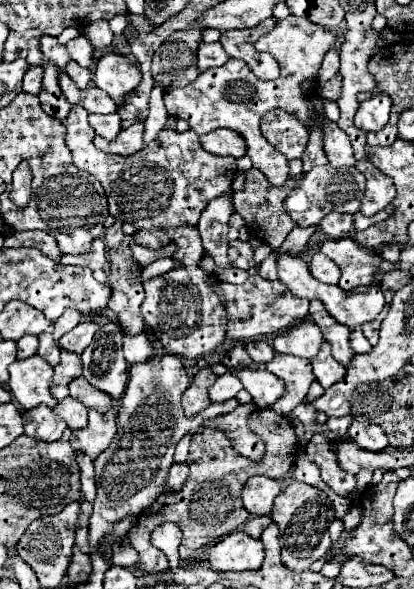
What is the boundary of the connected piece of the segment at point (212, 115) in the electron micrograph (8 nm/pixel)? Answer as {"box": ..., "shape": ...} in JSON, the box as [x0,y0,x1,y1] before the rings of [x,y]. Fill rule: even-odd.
{"box":[163,16,355,184],"shape":[[[289,16],[289,18],[277,22],[277,26],[271,30],[271,34],[259,38],[259,42],[255,44],[255,48],[273,54],[273,58],[277,60],[277,64],[281,68],[281,76],[277,80],[265,82],[265,80],[257,78],[249,70],[249,66],[243,64],[243,60],[229,58],[227,64],[223,64],[219,68],[209,68],[207,72],[201,72],[199,78],[193,80],[191,84],[187,84],[185,88],[167,90],[163,94],[167,112],[173,118],[187,120],[191,130],[199,136],[213,132],[215,128],[229,128],[229,130],[239,132],[247,142],[247,150],[249,150],[249,158],[251,158],[253,166],[263,170],[263,174],[271,180],[271,184],[283,184],[289,178],[287,158],[271,147],[259,128],[261,118],[275,108],[281,108],[289,114],[297,116],[299,122],[303,122],[307,128],[311,128],[313,124],[319,124],[319,128],[323,132],[323,148],[329,158],[329,164],[335,168],[353,166],[355,156],[353,156],[353,148],[351,148],[347,134],[341,128],[337,128],[335,122],[319,116],[313,108],[311,94],[305,96],[305,90],[303,90],[305,80],[317,78],[323,56],[327,50],[333,48],[333,44],[335,44],[335,36],[329,30],[325,30],[323,26],[311,24],[309,20],[301,20],[297,16]]]}

